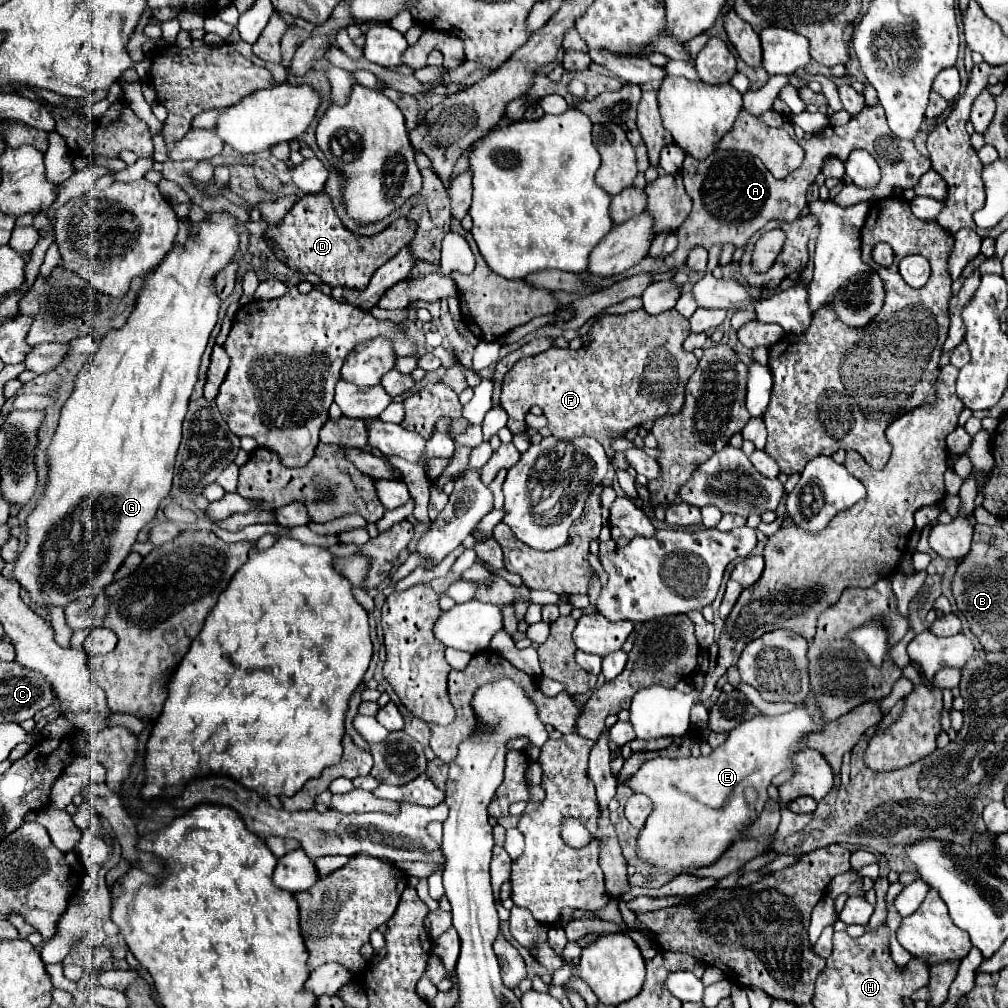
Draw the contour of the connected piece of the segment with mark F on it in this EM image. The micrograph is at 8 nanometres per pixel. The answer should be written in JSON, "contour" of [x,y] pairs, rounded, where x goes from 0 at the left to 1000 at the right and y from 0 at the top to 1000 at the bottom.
{"contour":[[[632,307],[620,313],[600,313],[594,316],[584,332],[586,342],[582,346],[543,346],[531,354],[519,354],[509,362],[509,366],[499,374],[497,384],[497,404],[503,408],[505,418],[503,424],[509,430],[522,427],[521,410],[529,402],[535,402],[545,418],[545,426],[553,436],[568,436],[574,432],[590,434],[602,445],[604,455],[611,452],[606,447],[604,438],[606,432],[618,430],[648,420],[660,412],[674,410],[680,400],[680,382],[684,374],[689,370],[693,356],[688,350],[678,348],[678,338],[686,330],[684,318],[674,313],[670,307],[660,309],[656,313],[644,313],[640,307]]]}

